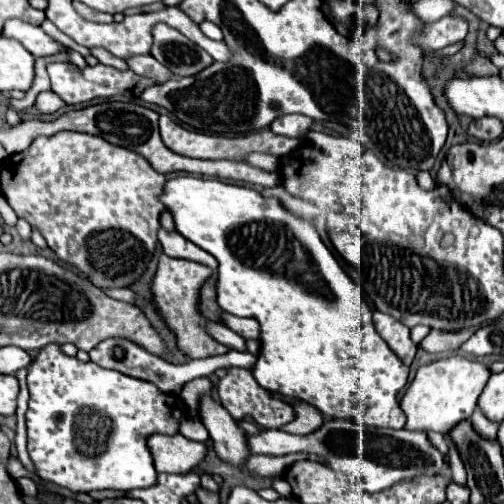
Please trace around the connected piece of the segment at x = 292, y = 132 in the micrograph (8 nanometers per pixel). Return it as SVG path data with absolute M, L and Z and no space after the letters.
M288 114L276 118L270 124L270 130L290 138L304 138L308 134L312 119L302 114Z

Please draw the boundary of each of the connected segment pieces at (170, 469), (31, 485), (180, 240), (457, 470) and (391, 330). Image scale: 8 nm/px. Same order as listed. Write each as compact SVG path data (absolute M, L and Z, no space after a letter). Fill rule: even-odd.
M152 434L148 436L148 450L156 470L166 474L186 474L206 456L204 444L188 440L182 434Z
M22 477L17 481L18 487L20 491L24 495L36 496L38 495L38 487L37 484L30 478Z
M164 228L158 230L158 240L162 244L162 250L166 256L172 256L172 258L186 258L186 260L194 260L194 262L200 262L212 270L218 268L218 262L216 258L212 258L206 250L200 250L198 246L192 246L192 242L188 242L182 234L176 234L176 230L168 232Z
M449 443L449 456L450 456L450 472L452 472L452 480L460 486L466 486L466 470L464 464L458 454L457 448Z
M374 312L374 326L376 326L378 334L388 342L388 346L396 352L396 356L406 366L410 366L416 356L416 350L418 350L418 346L410 340L410 330L402 322L398 322L392 316L386 316L382 312Z

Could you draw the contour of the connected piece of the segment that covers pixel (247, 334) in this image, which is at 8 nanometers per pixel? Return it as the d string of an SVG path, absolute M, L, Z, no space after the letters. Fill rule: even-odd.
M220 312L220 320L230 330L234 330L236 334L240 334L242 338L252 338L252 340L258 340L260 338L260 326L252 318L240 318L240 316L232 316L228 312Z

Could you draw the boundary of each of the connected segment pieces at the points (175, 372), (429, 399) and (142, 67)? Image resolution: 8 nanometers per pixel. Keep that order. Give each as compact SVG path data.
M106 338L102 340L96 348L92 348L90 352L90 360L102 368L110 368L110 370L118 370L126 376L132 376L132 378L138 378L138 380L146 380L146 382L152 382L158 386L160 392L164 394L180 394L180 390L184 388L186 382L194 380L194 378L202 378L202 376L208 376L212 374L214 370L218 368L227 368L227 367L240 367L246 368L246 370L252 370L254 362L257 361L257 357L250 352L240 352L236 350L228 351L228 354L224 356L214 356L214 358L204 358L204 360L190 360L186 364L170 364L170 362L164 362L162 358L146 352L142 346L126 340L126 338Z
M448 356L448 358L440 358L432 364L420 366L414 382L410 384L410 388L406 390L406 394L400 402L400 406L408 418L406 430L422 430L422 432L434 430L440 434L448 434L450 426L472 416L480 390L488 382L490 374L492 372L486 364L468 360L464 356Z
M142 54L142 56L132 56L126 60L128 68L136 74L142 74L142 76L148 76L152 80L158 80L158 82L166 82L172 78L172 72L168 68L164 68L160 62L156 62L156 58L152 58L150 54Z

